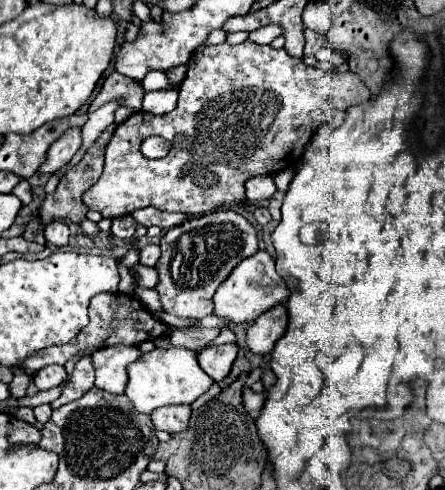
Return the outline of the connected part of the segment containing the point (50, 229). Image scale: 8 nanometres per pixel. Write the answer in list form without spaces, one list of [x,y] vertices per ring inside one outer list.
[[[56,220],[56,222],[52,222],[52,224],[46,226],[46,230],[44,230],[44,238],[46,238],[46,242],[50,242],[50,244],[56,246],[56,248],[68,246],[70,228],[68,228],[68,224]]]

